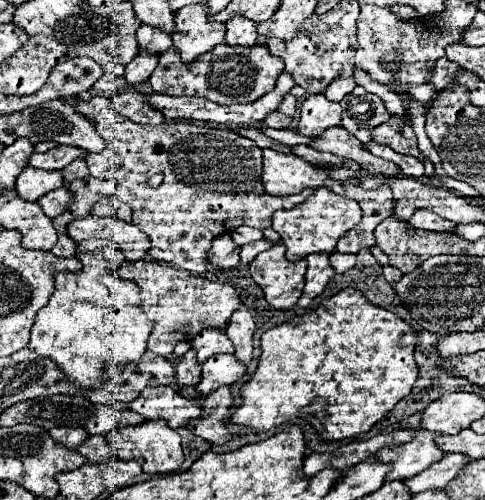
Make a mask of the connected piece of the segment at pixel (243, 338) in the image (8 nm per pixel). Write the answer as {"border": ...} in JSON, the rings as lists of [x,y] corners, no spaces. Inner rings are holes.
{"border":[[[242,304],[234,316],[230,318],[230,324],[226,328],[226,336],[232,340],[236,352],[234,356],[238,358],[238,362],[248,364],[252,360],[252,336],[254,336],[254,318],[250,314],[250,310]]]}

